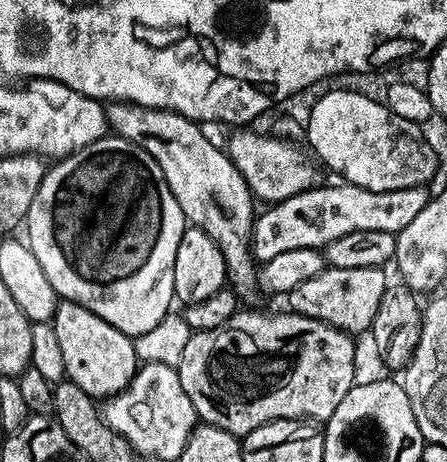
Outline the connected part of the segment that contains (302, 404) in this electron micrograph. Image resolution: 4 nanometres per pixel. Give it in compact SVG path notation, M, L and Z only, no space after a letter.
M238 310L218 330L193 332L178 366L182 390L194 402L197 417L205 424L226 430L238 438L275 420L326 422L338 410L342 398L357 383L356 344L351 335L326 322L306 318L291 310L244 312Z

